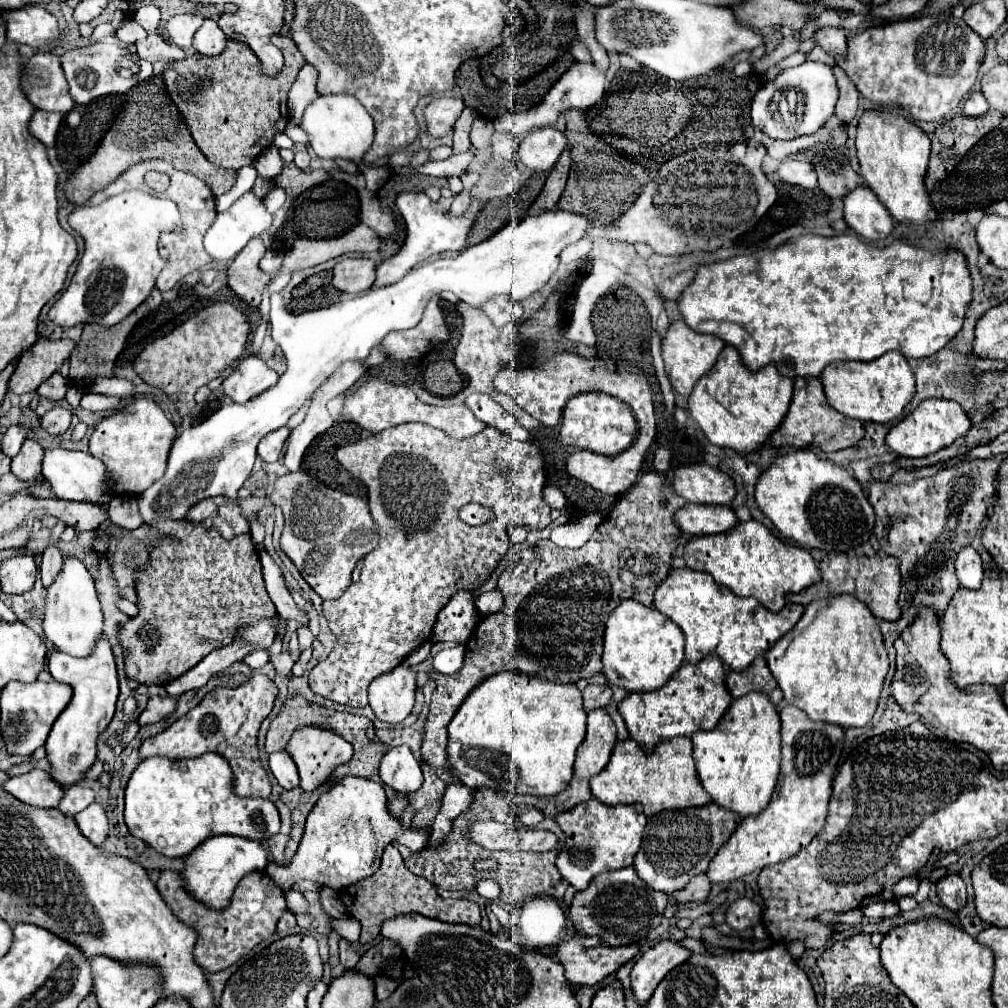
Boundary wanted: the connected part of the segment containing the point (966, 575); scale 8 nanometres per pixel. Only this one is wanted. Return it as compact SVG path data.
M973 546L963 548L957 554L957 562L955 562L955 570L957 570L957 578L961 582L963 588L979 588L981 580L983 580L983 568L981 568L981 558L975 552Z

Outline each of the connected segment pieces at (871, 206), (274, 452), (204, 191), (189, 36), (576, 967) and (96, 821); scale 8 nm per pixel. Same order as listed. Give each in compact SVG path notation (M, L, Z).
M861 184L847 194L843 204L843 218L859 236L867 240L883 240L891 234L895 222L867 184Z
M279 428L271 434L267 434L261 442L259 442L259 448L257 448L257 454L265 460L265 462L277 462L281 458L281 452L283 452L283 444L289 436L289 428Z
M171 172L171 184L165 192L161 192L161 196L173 200L181 212L181 234L175 236L173 248L165 256L167 266L161 270L157 278L157 288L165 292L165 290L171 290L183 276L207 266L207 252L203 248L203 236L215 220L215 196L205 182L201 182L197 176L191 176L187 172Z
M179 14L167 22L167 36L159 32L159 36L171 44L177 44L179 48L189 48L193 42L195 32L205 22L203 16L195 14Z
M575 936L575 938L571 938L567 942L561 942L557 946L557 960L563 964L565 978L571 984L595 986L605 976L617 972L637 952L639 952L639 944L633 944L633 946L615 946L613 948L613 946L605 946L605 942L601 942L601 938L597 938L597 936Z
M93 802L91 806L87 806L83 812L75 816L75 822L83 836L89 838L89 842L93 842L95 846L101 846L105 842L109 834L109 820L101 804Z

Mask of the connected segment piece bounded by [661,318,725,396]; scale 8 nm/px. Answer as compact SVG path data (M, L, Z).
M683 318L671 322L671 326L663 338L663 344L661 344L661 352L663 352L663 360L665 360L665 372L671 380L673 390L683 396L689 396L695 382L713 368L723 346L725 346L725 342L721 338L711 336L711 334L697 334L683 322Z

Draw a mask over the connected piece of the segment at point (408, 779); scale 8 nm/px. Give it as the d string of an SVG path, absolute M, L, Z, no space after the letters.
M397 746L385 752L379 764L379 776L385 786L393 788L397 794L413 794L423 784L421 766L415 760L409 746Z

